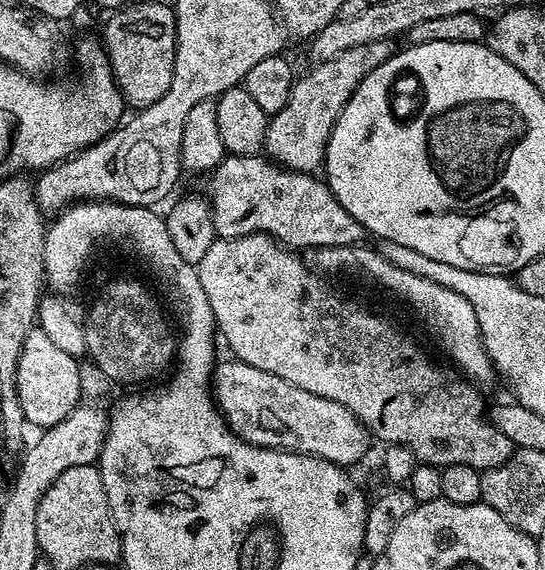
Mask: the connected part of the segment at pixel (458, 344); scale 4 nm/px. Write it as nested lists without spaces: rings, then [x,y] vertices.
[[[365,247],[316,249],[317,264],[322,268],[320,271],[325,273],[337,272],[340,268],[358,268],[359,271],[366,272],[375,283],[382,284],[387,291],[394,292],[399,299],[409,303],[410,310],[429,327],[430,334],[441,343],[442,350],[462,368],[460,371],[470,381],[481,385],[495,376],[493,363],[489,361],[489,355],[483,346],[479,318],[475,318],[475,310],[471,310],[471,304],[467,298],[444,286],[439,286],[436,282],[431,282],[429,278],[401,270],[398,266],[387,262],[387,258],[381,257],[372,247]]]

